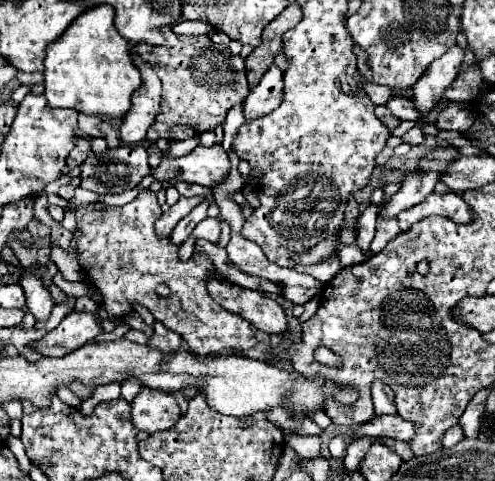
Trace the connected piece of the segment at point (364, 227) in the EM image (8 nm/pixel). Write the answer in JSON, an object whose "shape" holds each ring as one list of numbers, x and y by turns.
{"shape":[[369,204,367,210,359,216,359,238,357,238,357,246,365,252,365,260,371,258,371,252,369,252,369,244,375,236,375,220,377,220,377,212,379,208,375,204]]}

